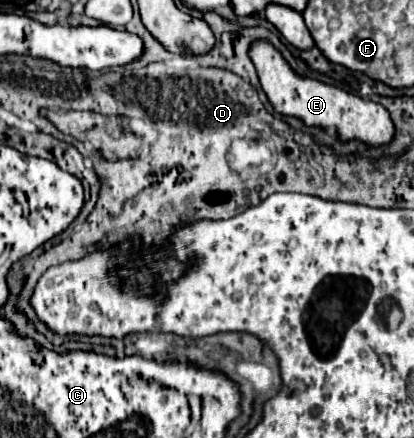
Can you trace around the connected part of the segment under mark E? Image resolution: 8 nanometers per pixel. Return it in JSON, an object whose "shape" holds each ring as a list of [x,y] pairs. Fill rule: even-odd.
{"shape":[[[256,41],[250,49],[250,57],[252,57],[252,63],[256,65],[260,85],[262,85],[262,89],[264,89],[264,93],[266,93],[266,97],[272,103],[276,113],[296,117],[306,127],[326,129],[326,127],[334,125],[336,133],[342,141],[360,139],[366,145],[392,143],[396,129],[394,129],[394,123],[390,119],[390,113],[382,105],[378,105],[370,99],[360,99],[360,97],[346,93],[334,85],[326,85],[322,81],[296,75],[290,69],[290,65],[284,61],[284,57],[268,41]]]}

